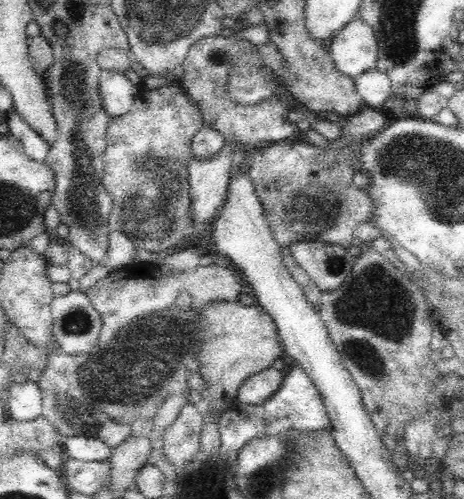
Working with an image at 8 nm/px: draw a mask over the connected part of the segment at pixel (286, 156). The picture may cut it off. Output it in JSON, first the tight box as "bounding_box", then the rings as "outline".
{"bounding_box":[247,108,383,253],"outline":[[[365,108],[348,117],[341,138],[329,143],[328,150],[307,142],[288,144],[279,141],[249,152],[247,175],[255,185],[271,234],[284,253],[297,241],[319,241],[347,248],[355,237],[355,226],[371,221],[373,199],[367,189],[355,188],[351,182],[358,168],[360,145],[383,128],[383,114]]]}

